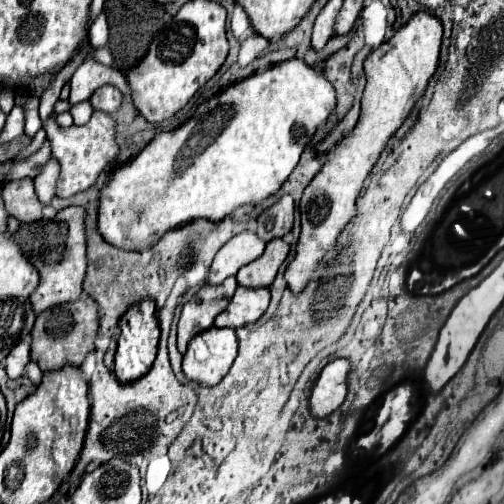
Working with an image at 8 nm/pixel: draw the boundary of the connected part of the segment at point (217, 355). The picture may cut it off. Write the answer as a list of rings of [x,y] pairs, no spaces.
[[[211,327],[209,331],[203,331],[201,335],[197,335],[189,341],[187,353],[183,355],[183,373],[189,381],[201,383],[201,385],[217,385],[221,381],[221,377],[231,369],[235,357],[237,357],[237,335],[235,335],[235,331]]]

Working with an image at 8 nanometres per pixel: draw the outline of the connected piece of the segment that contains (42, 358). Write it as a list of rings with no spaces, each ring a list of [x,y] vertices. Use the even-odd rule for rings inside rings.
[[[91,297],[77,299],[73,303],[63,303],[41,313],[35,321],[31,333],[31,361],[39,365],[41,371],[59,371],[65,365],[79,367],[83,359],[95,351],[95,337],[99,331],[99,305]]]

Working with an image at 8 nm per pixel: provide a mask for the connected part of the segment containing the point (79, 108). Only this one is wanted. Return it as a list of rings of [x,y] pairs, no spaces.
[[[83,101],[83,103],[77,103],[75,111],[71,109],[71,113],[75,113],[75,125],[85,125],[93,113],[93,107],[89,101]]]

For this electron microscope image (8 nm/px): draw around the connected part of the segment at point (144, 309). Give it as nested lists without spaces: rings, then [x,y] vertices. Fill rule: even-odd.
[[[141,301],[141,305],[133,305],[125,317],[121,317],[121,335],[119,335],[119,347],[115,355],[115,375],[117,381],[127,385],[137,379],[141,379],[153,365],[155,355],[157,355],[157,345],[159,345],[159,325],[155,319],[155,305],[153,301]]]

